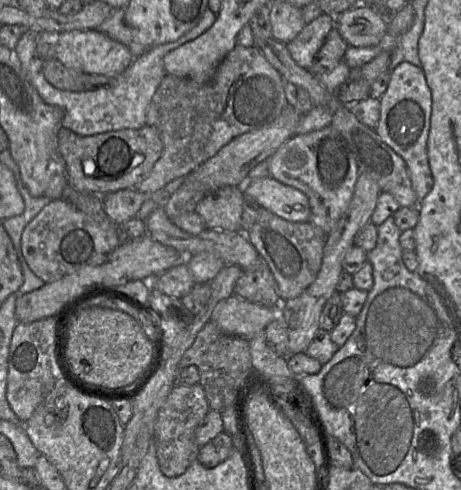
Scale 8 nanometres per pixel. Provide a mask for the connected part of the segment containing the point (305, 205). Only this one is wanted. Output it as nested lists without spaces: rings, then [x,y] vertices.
[[[272,176],[248,180],[243,193],[251,196],[260,207],[291,222],[308,222],[311,209],[307,196]]]

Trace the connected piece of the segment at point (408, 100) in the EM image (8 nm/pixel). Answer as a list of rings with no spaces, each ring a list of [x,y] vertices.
[[[402,62],[391,72],[390,81],[380,100],[380,117],[374,128],[380,139],[405,162],[418,201],[430,192],[433,178],[427,156],[427,140],[432,108],[431,90],[420,66]]]

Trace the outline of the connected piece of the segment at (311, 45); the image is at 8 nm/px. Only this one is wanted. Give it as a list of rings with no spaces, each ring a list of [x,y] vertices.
[[[322,14],[303,28],[303,30],[286,44],[294,61],[302,68],[309,69],[314,57],[326,37],[336,26],[336,16]]]

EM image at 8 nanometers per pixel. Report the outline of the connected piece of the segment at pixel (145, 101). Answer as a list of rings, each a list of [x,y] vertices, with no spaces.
[[[207,8],[200,22],[179,39],[156,45],[147,49],[141,56],[134,58],[131,65],[117,75],[115,84],[112,86],[93,91],[65,91],[51,85],[46,80],[42,69],[30,75],[30,82],[45,103],[63,110],[62,127],[78,135],[90,136],[121,129],[139,129],[146,125],[148,106],[161,80],[166,75],[163,66],[165,55],[206,32],[214,24],[216,17],[217,14]]]

